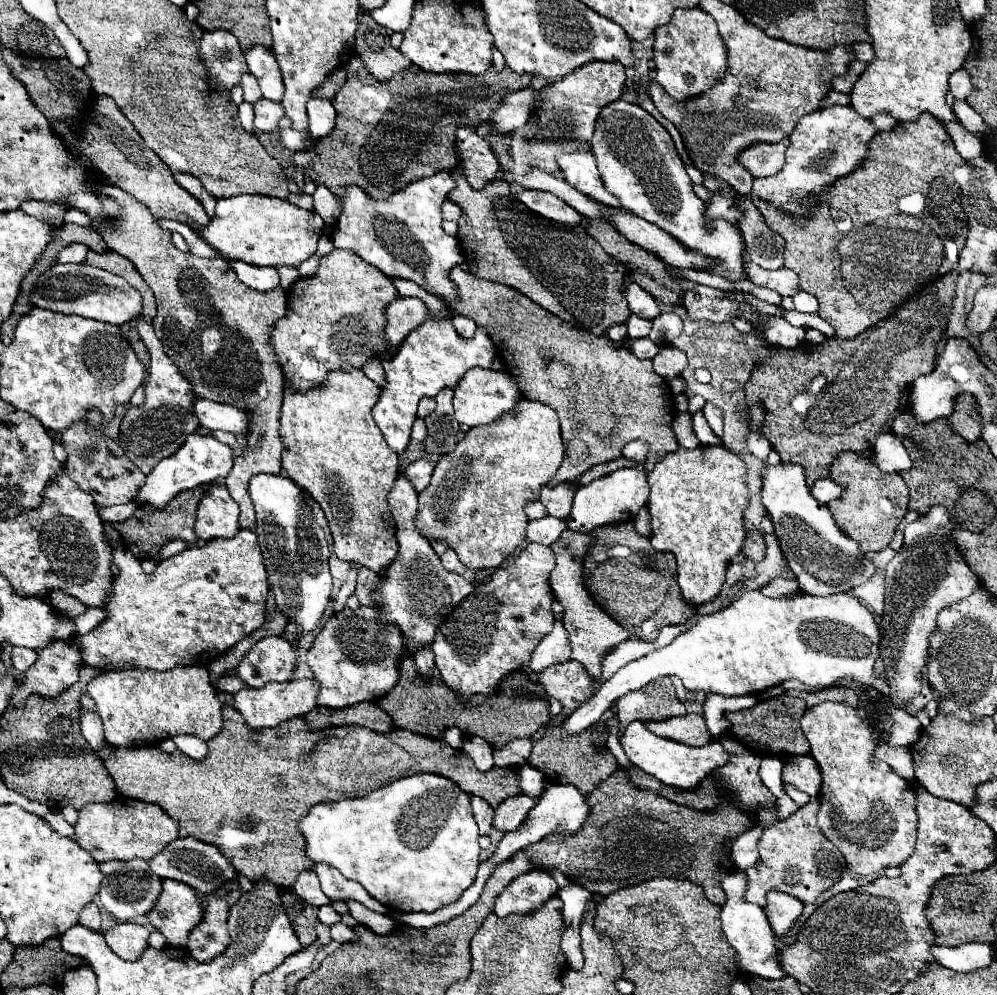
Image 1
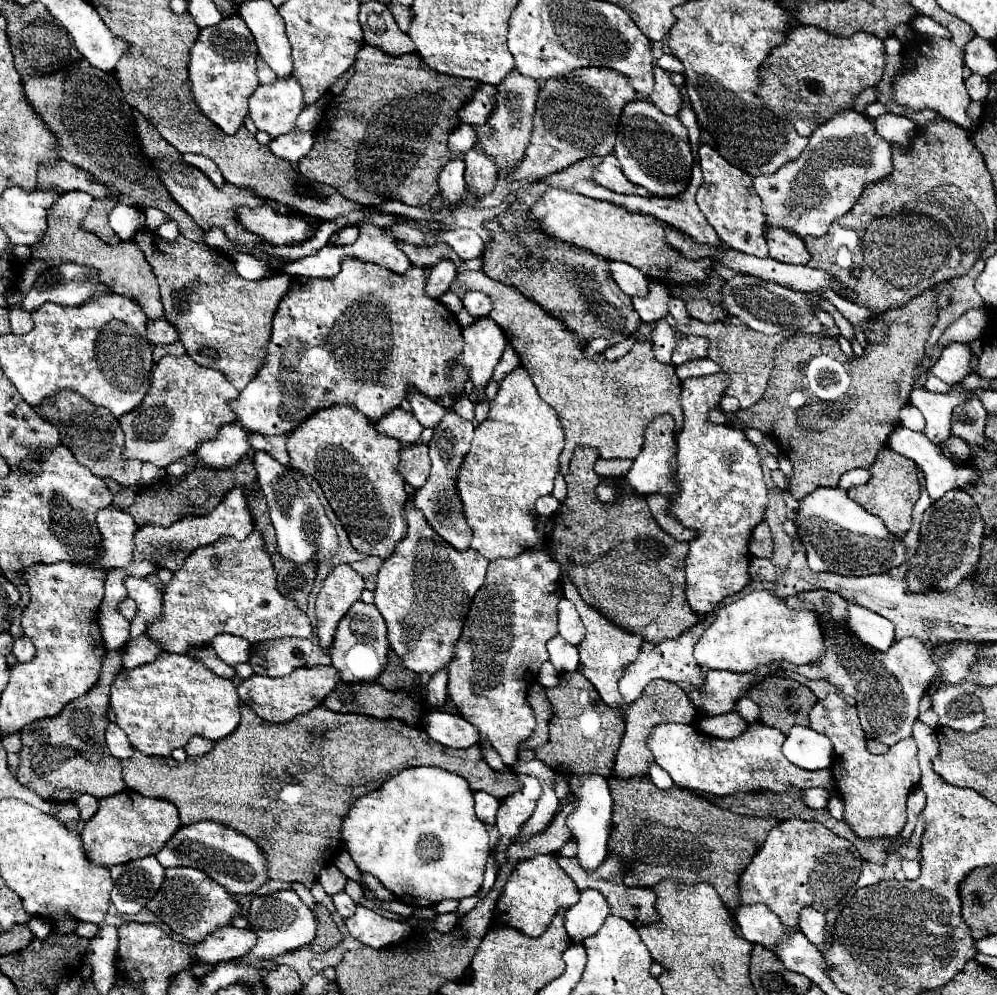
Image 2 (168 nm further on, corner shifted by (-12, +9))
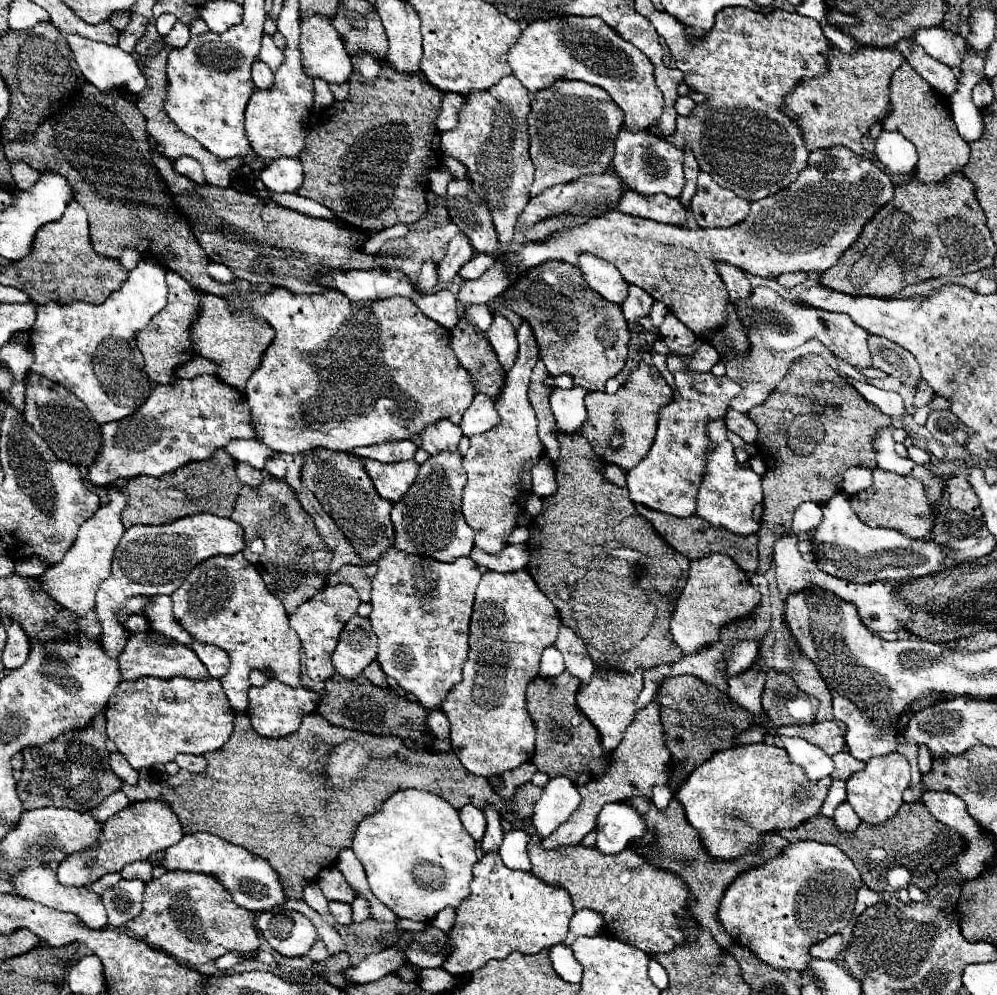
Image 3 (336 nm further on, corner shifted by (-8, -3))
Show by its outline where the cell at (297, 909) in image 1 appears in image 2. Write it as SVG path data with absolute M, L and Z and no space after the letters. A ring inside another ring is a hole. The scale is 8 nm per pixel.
M319 905L315 913L317 913L317 937L313 939L313 943L309 943L309 949L315 953L323 953L337 947L343 941L343 937L331 919L331 913L323 905Z

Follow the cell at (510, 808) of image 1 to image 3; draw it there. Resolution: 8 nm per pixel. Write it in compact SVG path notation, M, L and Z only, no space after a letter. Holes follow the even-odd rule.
M497 851L485 853L485 857L475 863L473 875L471 895L459 905L455 925L449 931L453 947L443 963L445 971L451 975L471 973L489 959L501 959L511 951L539 953L563 941L575 913L565 889L543 883L531 871L513 871L505 867Z

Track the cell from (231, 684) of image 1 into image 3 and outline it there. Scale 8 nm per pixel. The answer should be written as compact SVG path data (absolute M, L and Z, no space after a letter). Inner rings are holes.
M145 631L145 633L133 633L129 635L129 641L123 649L123 653L117 657L119 661L119 671L121 671L121 681L131 681L139 679L145 675L155 675L161 679L171 679L171 677L189 677L195 681L203 681L209 677L207 667L199 661L195 653L187 645L181 645L177 641L171 641L159 633Z

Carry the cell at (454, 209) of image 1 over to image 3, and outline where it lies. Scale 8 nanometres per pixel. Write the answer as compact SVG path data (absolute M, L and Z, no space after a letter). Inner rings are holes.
M559 79L549 89L543 89L535 95L527 123L529 123L529 137L531 137L529 153L531 153L531 161L535 165L535 181L533 181L531 197L535 197L549 187L577 181L583 175L605 173L613 159L613 141L615 141L619 129L623 127L623 111L609 97L609 93L605 89L589 85L585 81Z

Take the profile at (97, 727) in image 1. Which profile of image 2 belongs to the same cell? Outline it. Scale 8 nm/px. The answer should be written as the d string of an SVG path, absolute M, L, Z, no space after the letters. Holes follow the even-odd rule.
M111 723L111 725L107 727L105 739L107 739L107 747L109 747L109 751L111 751L113 757L117 757L117 759L121 759L121 761L131 759L133 747L131 747L127 735L125 735L115 723Z

